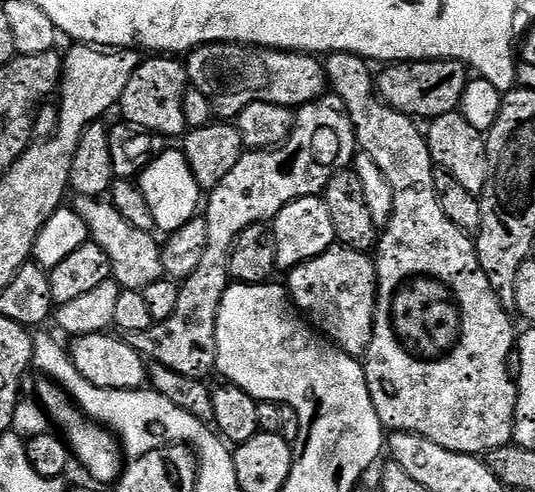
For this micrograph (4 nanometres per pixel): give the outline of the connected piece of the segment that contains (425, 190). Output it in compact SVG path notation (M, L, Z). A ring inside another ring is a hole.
M330 53L324 61L324 70L328 73L330 89L335 96L342 99L346 111L350 115L350 123L354 123L356 144L359 152L370 155L378 167L382 167L382 175L390 183L394 191L394 211L392 219L383 230L374 253L376 263L376 326L372 342L366 356L363 358L364 374L368 380L370 399L376 408L378 419L383 423L385 430L392 433L417 433L420 437L430 439L434 444L446 447L455 453L469 455L486 455L503 445L511 445L516 432L516 379L513 370L508 370L508 360L513 360L514 346L518 340L517 330L512 330L512 321L509 310L502 307L494 287L490 287L490 279L486 279L486 271L482 271L480 260L476 254L476 242L469 234L464 233L450 219L446 219L446 211L438 203L438 191L434 187L434 175L437 168L430 155L427 136L422 132L413 118L394 111L386 102L380 99L376 91L376 77L373 66L365 58L353 53Z

